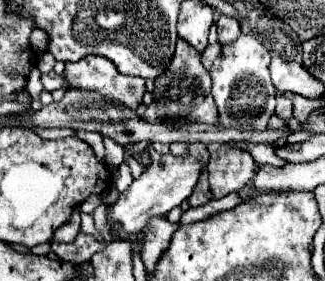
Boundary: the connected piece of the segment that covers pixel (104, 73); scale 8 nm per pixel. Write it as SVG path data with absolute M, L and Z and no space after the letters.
M89 55L77 63L65 63L63 79L71 89L97 91L107 99L125 103L131 111L139 109L143 93L147 91L145 79L121 75L113 61L99 55Z

